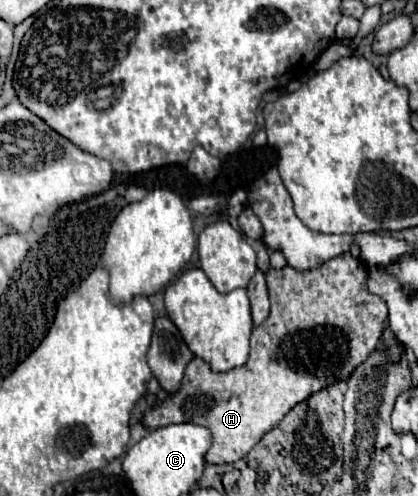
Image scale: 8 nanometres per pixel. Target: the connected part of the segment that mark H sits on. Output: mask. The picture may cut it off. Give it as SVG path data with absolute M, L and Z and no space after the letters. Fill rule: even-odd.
M342 253L320 269L308 273L300 273L288 265L284 269L270 269L266 281L272 309L268 319L252 331L248 363L226 373L214 373L208 363L194 357L186 365L180 389L174 395L168 395L158 407L144 413L142 425L146 431L156 431L172 423L202 425L212 433L212 445L204 455L206 463L236 463L250 453L250 449L284 417L284 413L288 413L292 405L308 399L312 393L324 389L324 385L332 385L332 381L348 379L352 369L376 349L378 339L388 325L388 309L384 301L366 291L366 265L350 253Z

